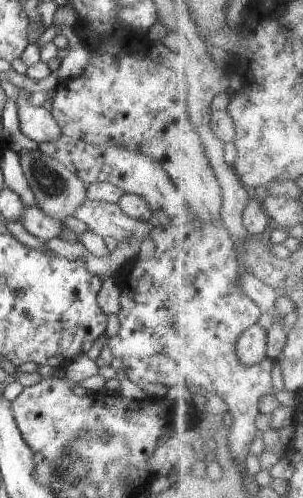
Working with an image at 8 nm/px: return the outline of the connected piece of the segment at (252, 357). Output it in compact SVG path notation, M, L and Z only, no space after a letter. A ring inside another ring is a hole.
M256 324L244 332L238 344L239 357L243 365L261 366L269 358L269 329L262 324Z

